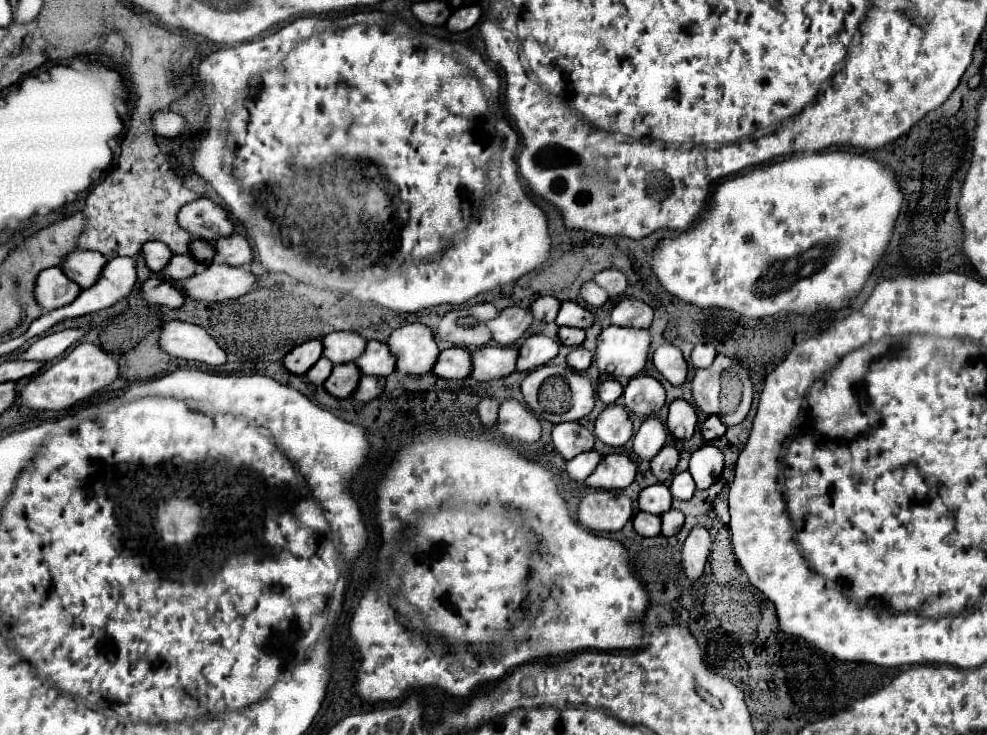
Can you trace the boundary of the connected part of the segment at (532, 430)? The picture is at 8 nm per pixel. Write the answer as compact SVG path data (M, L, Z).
M507 398L505 402L501 402L497 428L509 440L537 442L541 436L539 420L527 410L525 404L515 398Z

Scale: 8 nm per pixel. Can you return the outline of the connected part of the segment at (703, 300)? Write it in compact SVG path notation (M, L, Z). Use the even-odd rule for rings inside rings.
M839 150L817 152L817 154L795 154L791 158L777 162L777 164L755 168L751 172L745 172L745 174L739 174L735 178L721 182L713 192L713 198L711 198L711 204L709 204L711 210L705 214L705 218L697 226L693 226L687 232L681 232L675 238L659 240L655 254L653 254L653 262L651 262L653 272L657 274L659 282L665 286L665 290L669 294L673 294L675 298L689 302L689 304L697 304L701 308L711 308L711 306L729 308L729 310L735 310L737 314L741 314L745 318L767 318L767 316L779 314L779 312L813 316L813 314L819 312L819 308L841 310L849 304L849 300L853 296L859 294L859 290L863 288L863 284L865 284L867 276L871 274L873 266L877 264L877 260L885 252L885 246L891 238L893 224L895 224L895 218L899 214L901 202L903 202L903 194L901 194L901 188L897 186L895 174L889 168L885 168L883 164L875 162L873 158L869 158L865 154L851 154L851 152L839 152ZM811 248L813 248L813 258L809 258L809 254L807 254Z

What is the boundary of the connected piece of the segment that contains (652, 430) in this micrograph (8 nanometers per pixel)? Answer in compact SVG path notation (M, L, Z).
M649 416L643 420L641 428L633 438L633 454L639 460L651 460L665 444L665 438L667 438L667 430L661 424L661 420L657 416Z

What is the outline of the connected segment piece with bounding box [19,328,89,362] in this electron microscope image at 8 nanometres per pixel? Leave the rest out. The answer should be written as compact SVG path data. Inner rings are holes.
M69 328L69 330L61 330L49 336L39 338L35 344L29 346L29 350L19 356L19 360L41 360L41 362L49 362L57 356L61 356L63 352L69 350L69 346L73 346L77 340L81 340L89 330L87 328Z

